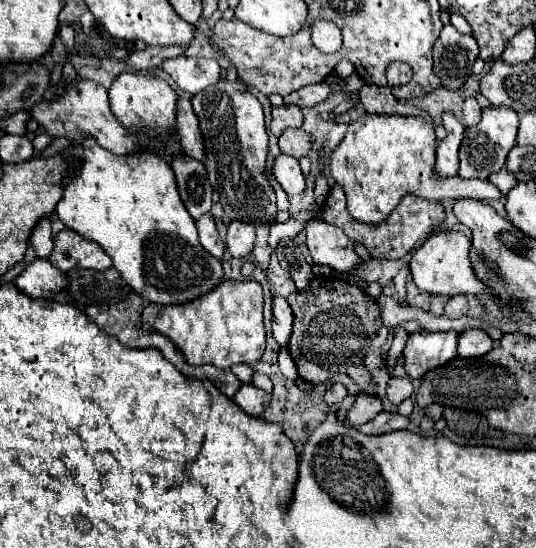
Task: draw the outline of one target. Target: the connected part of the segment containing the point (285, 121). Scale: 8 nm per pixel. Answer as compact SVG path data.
M282 105L272 107L272 123L270 131L274 135L280 135L288 127L302 127L302 111L298 105Z

